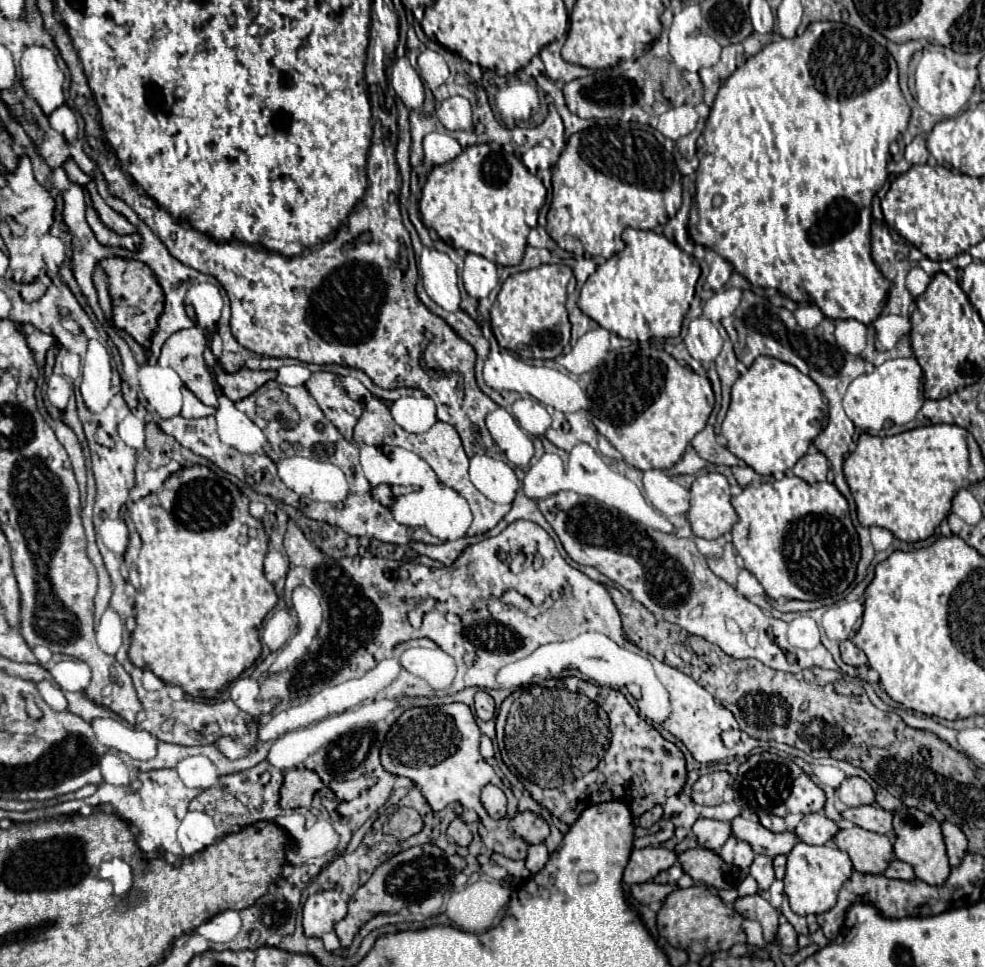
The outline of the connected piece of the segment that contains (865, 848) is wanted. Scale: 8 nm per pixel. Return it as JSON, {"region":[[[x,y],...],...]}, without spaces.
{"region":[[[861,827],[841,829],[833,837],[833,843],[841,851],[847,851],[855,871],[859,873],[883,873],[893,859],[893,845],[889,837],[881,833],[871,835],[871,831]]]}

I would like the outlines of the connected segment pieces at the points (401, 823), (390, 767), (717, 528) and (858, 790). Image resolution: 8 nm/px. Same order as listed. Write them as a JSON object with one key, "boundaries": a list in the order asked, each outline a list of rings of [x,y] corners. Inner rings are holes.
{"boundaries":[[[[401,807],[393,815],[389,815],[387,823],[383,825],[383,833],[395,835],[399,841],[409,839],[411,835],[419,833],[423,829],[421,815],[411,807]]],[[[465,703],[411,707],[397,719],[397,723],[387,733],[385,745],[381,749],[381,763],[389,773],[409,777],[423,791],[433,811],[441,811],[451,803],[451,799],[461,803],[463,807],[477,811],[481,821],[479,835],[487,845],[487,849],[501,853],[509,859],[525,859],[529,845],[523,839],[515,837],[509,827],[509,819],[513,819],[513,815],[517,813],[517,799],[511,793],[511,789],[503,785],[493,767],[487,765],[487,761],[481,757],[479,737],[481,731],[475,723],[471,709]],[[487,783],[493,783],[505,791],[509,799],[505,819],[491,819],[487,811],[483,811],[479,795]]],[[[707,473],[693,481],[691,509],[687,511],[687,519],[697,537],[717,539],[731,531],[739,517],[729,499],[729,483],[723,475]]],[[[847,777],[839,789],[839,799],[845,807],[859,807],[859,805],[873,805],[875,803],[875,793],[871,785],[861,779],[861,777]]]]}

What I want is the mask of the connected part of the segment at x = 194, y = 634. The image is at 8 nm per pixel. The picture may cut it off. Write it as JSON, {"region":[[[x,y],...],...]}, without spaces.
{"region":[[[199,465],[169,475],[159,493],[149,493],[131,503],[123,519],[129,529],[129,547],[125,551],[129,581],[139,591],[135,599],[137,627],[131,633],[129,647],[131,663],[153,671],[165,683],[179,685],[187,695],[215,697],[261,655],[257,631],[263,617],[277,603],[277,593],[263,575],[269,539],[261,521],[251,517],[249,501],[241,497],[237,485]]]}

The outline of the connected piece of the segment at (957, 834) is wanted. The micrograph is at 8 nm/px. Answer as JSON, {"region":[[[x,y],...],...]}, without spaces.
{"region":[[[949,821],[941,823],[941,833],[943,833],[949,863],[955,867],[955,865],[959,865],[959,861],[967,853],[967,837],[963,837],[963,831]]]}

